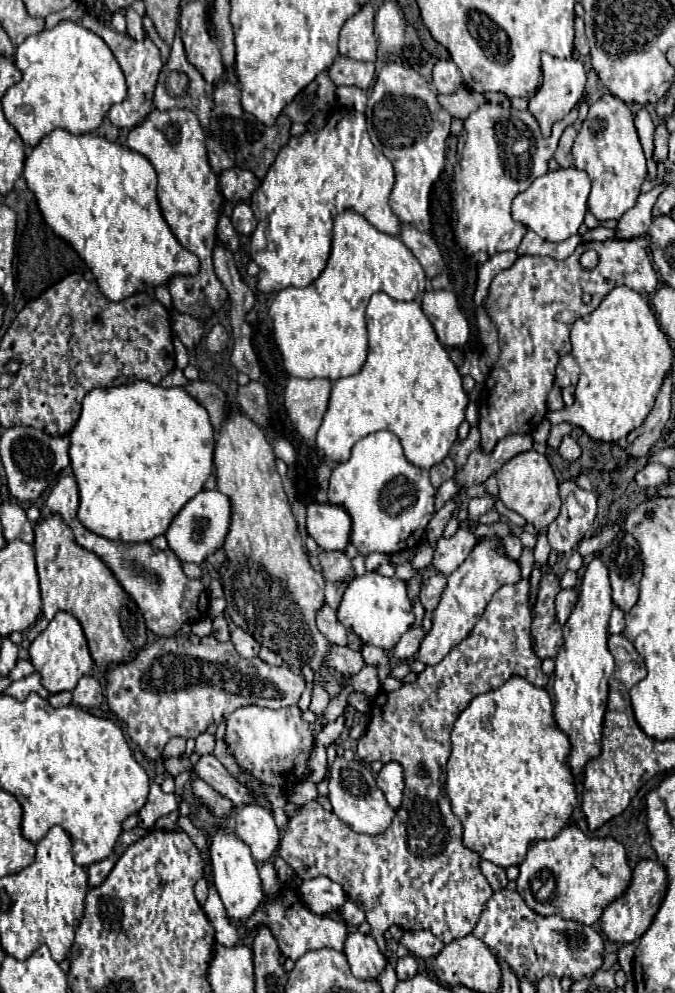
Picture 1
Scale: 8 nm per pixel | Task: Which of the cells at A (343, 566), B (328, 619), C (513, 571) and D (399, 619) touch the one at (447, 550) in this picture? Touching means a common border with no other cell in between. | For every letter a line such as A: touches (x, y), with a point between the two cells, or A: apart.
A: apart
B: apart
C: touches (464, 559)
D: apart

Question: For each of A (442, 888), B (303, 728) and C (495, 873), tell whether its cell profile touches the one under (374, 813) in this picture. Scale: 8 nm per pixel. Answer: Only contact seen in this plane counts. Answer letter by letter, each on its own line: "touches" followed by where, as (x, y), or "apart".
A: touches (362, 832)
B: apart
C: apart

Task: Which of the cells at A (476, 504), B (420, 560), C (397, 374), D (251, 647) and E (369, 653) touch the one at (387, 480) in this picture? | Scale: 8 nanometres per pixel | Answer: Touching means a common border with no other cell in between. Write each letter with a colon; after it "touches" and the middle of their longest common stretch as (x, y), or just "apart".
A: apart
B: touches (419, 546)
C: touches (398, 440)
D: apart
E: apart

